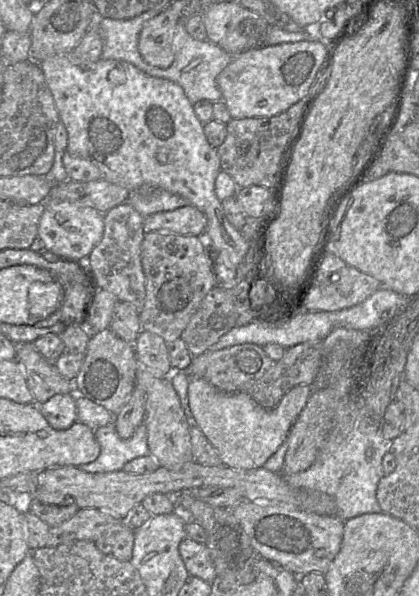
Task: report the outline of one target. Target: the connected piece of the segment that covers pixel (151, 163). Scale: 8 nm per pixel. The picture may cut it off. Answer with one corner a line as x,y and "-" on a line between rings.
69,54
56,55
40,62
40,67
44,73
46,83
53,95
60,121
64,124
68,133
68,145
65,151
73,156
92,162
100,170
102,178
113,184
124,187
129,191
136,191
142,186
149,186
166,190
170,193
177,194
188,199
190,204
203,212
207,218
207,227
205,233
203,234
206,242
208,244
212,244
216,249
222,252
224,257
226,257
231,264
235,266
240,264
249,250
250,244
244,239
240,231
235,229
229,223
224,215
221,201
215,194
215,180
221,170
220,158
217,149
213,148
206,139
203,130
204,124
197,118
193,105
190,103
181,86
164,78
149,76
133,64
122,60
101,58
94,63
80,63
72,60

